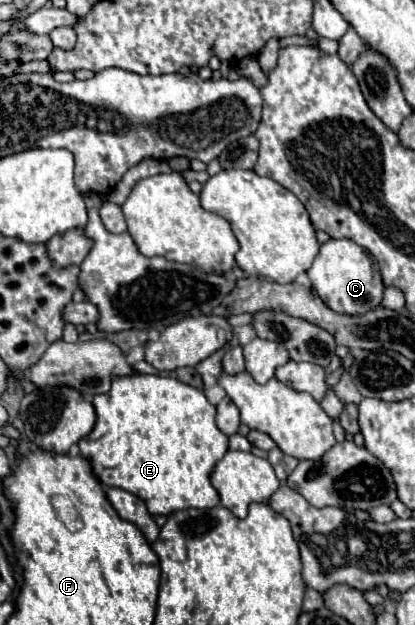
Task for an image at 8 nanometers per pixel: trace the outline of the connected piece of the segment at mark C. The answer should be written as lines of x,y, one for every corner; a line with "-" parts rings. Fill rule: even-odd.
329,240
321,244
313,266
307,270
315,292
337,314
363,316
381,306
385,286
371,256
353,240

